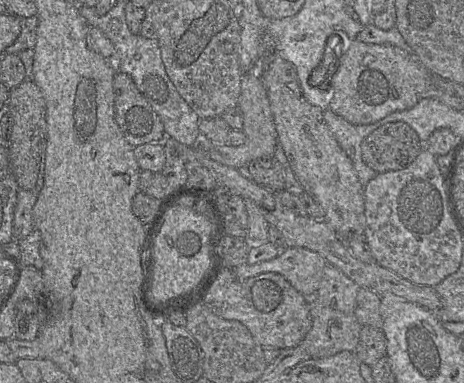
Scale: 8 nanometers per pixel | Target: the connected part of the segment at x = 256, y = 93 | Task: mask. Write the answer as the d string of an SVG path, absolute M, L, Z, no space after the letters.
M245 72L241 79L241 89L238 100L238 107L243 116L242 130L246 135L246 141L240 146L230 146L227 144L217 145L213 142L206 142L201 138L197 146L202 146L208 156L222 164L233 168L247 166L252 160L259 158L272 158L278 145L278 135L274 123L274 118L270 109L270 103L265 86L261 77L255 72Z

